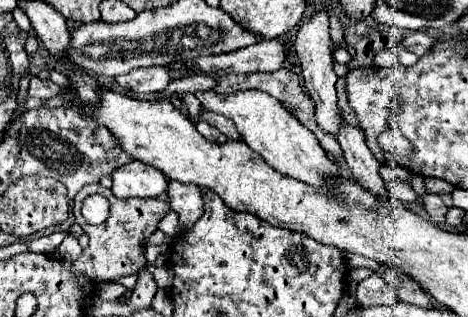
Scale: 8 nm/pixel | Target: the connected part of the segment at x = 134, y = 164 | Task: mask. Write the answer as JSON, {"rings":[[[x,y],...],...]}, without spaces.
{"rings":[[[137,159],[117,169],[111,175],[111,179],[113,179],[111,193],[121,199],[159,197],[163,191],[167,191],[167,183],[169,183],[159,169],[153,169],[151,165],[145,165]]]}

